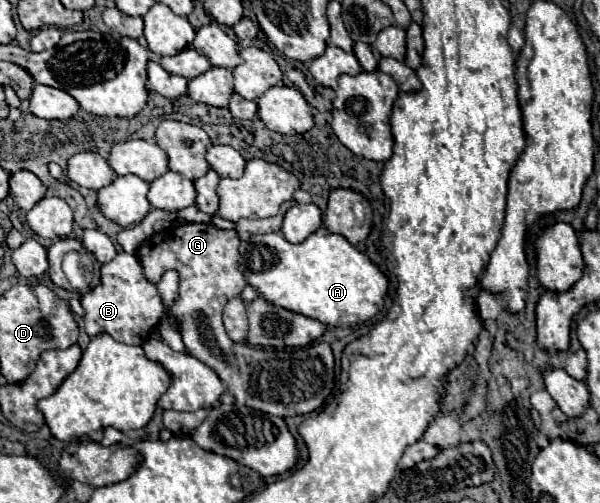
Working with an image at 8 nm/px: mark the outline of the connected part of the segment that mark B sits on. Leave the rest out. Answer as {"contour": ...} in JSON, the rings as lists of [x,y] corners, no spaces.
{"contour":[[[125,252],[101,266],[101,284],[81,296],[81,306],[85,310],[85,332],[89,336],[107,332],[125,344],[143,344],[157,328],[163,314],[159,294],[145,278],[139,258]]]}

